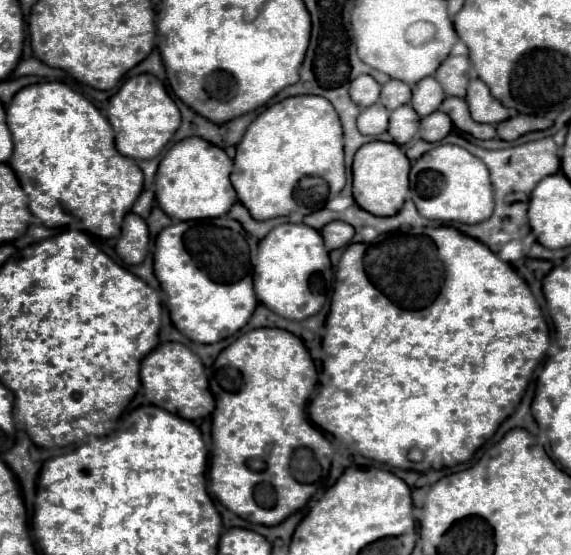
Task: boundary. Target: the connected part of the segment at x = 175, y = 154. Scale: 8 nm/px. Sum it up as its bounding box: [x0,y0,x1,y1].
[155,137,237,221]

